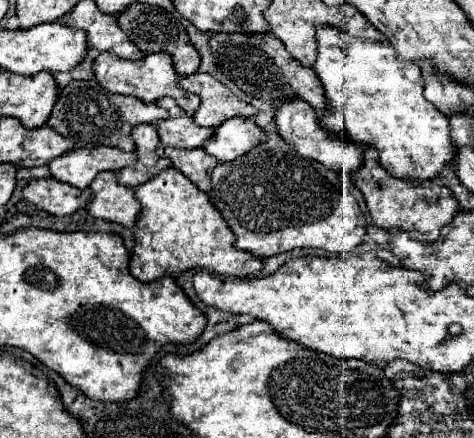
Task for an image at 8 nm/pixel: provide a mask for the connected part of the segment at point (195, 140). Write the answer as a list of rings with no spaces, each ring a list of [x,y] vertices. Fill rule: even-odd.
[[[164,97],[156,101],[156,105],[164,107],[170,113],[168,119],[158,121],[158,135],[162,139],[162,145],[170,145],[176,149],[200,149],[204,147],[204,141],[214,135],[212,129],[196,125],[192,115],[180,109],[172,97]]]

